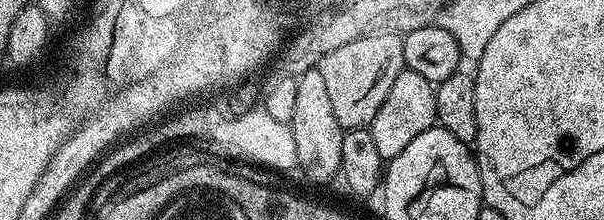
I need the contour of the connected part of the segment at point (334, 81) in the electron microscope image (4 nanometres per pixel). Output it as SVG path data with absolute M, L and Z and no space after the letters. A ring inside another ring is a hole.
M401 34L361 36L360 39L349 40L320 59L317 69L325 79L333 116L337 116L339 127L345 132L370 127L381 104L385 104L385 96L389 96L389 88L393 88L393 80L397 80L404 68Z

